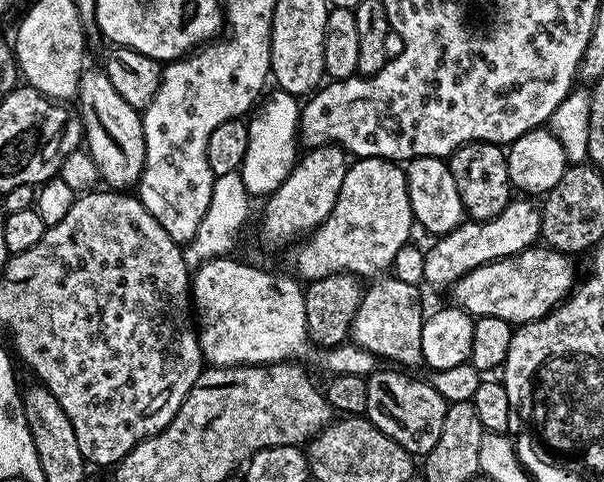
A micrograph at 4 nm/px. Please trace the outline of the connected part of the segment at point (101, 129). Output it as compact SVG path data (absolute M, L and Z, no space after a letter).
M98 67L85 68L80 76L80 90L77 93L80 101L78 116L82 122L82 141L88 145L88 153L112 191L128 191L139 182L146 163L146 139L144 138L144 119L141 110L135 109L118 95L111 86L105 70Z

